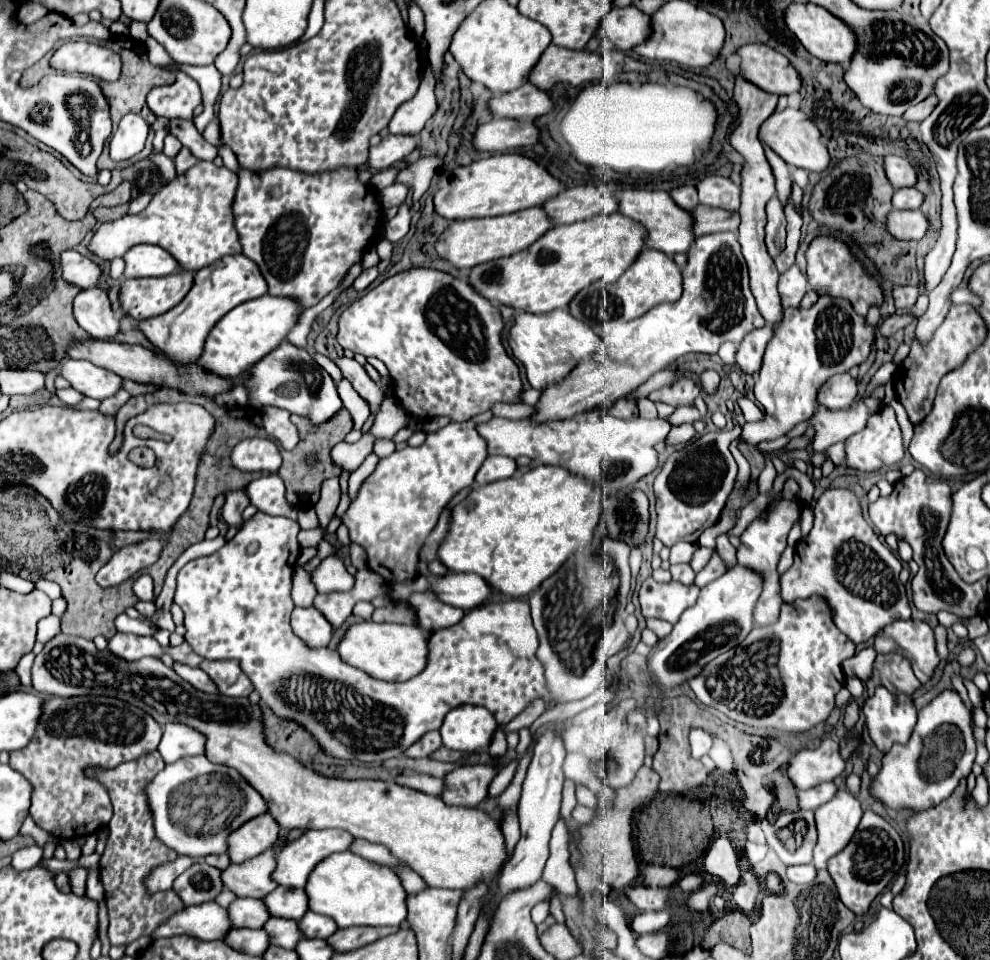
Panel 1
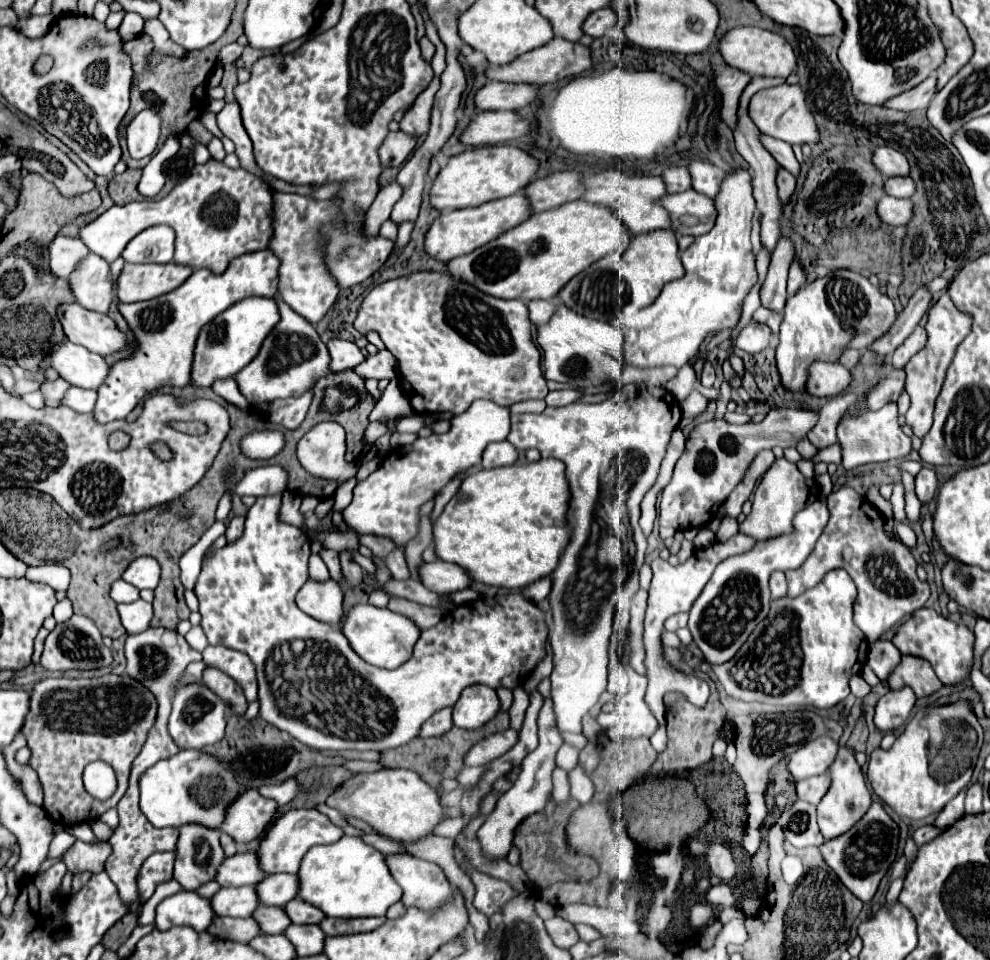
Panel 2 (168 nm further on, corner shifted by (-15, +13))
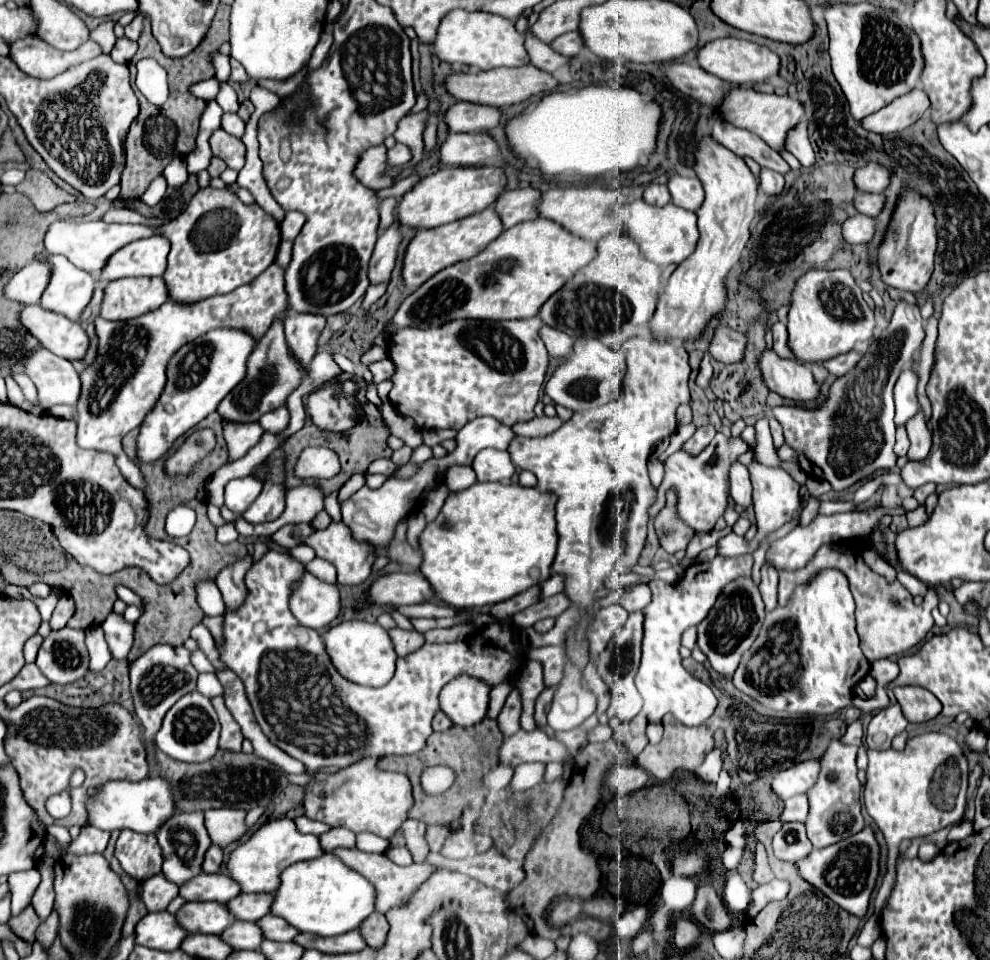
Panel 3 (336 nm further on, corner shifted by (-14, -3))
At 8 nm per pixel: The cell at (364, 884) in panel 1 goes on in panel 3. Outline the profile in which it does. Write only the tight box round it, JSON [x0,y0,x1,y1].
[270,854,374,936]

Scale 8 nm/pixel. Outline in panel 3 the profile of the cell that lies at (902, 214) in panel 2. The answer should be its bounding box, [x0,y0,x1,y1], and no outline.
[842,216,874,244]

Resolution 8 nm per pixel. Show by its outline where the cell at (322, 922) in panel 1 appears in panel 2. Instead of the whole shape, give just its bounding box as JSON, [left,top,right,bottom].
[285,898,327,924]

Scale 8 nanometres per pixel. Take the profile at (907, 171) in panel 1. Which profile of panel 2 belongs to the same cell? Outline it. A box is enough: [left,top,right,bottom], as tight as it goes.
[873,146,911,178]

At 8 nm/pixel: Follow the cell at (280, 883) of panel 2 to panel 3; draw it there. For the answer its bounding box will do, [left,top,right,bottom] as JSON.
[226,894,270,922]

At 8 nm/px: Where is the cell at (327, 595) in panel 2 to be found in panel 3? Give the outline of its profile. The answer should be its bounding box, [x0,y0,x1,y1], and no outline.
[290,570,340,630]

